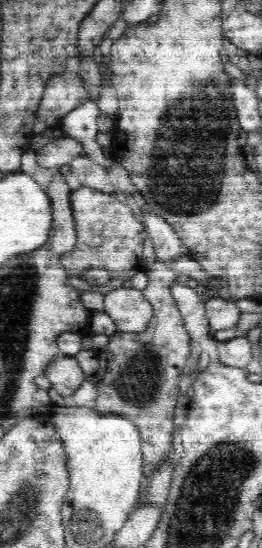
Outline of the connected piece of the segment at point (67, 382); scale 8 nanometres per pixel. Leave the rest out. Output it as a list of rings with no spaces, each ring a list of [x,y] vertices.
[[[60,356],[53,359],[44,370],[44,377],[50,381],[52,387],[70,400],[84,380],[84,372],[74,356]]]

